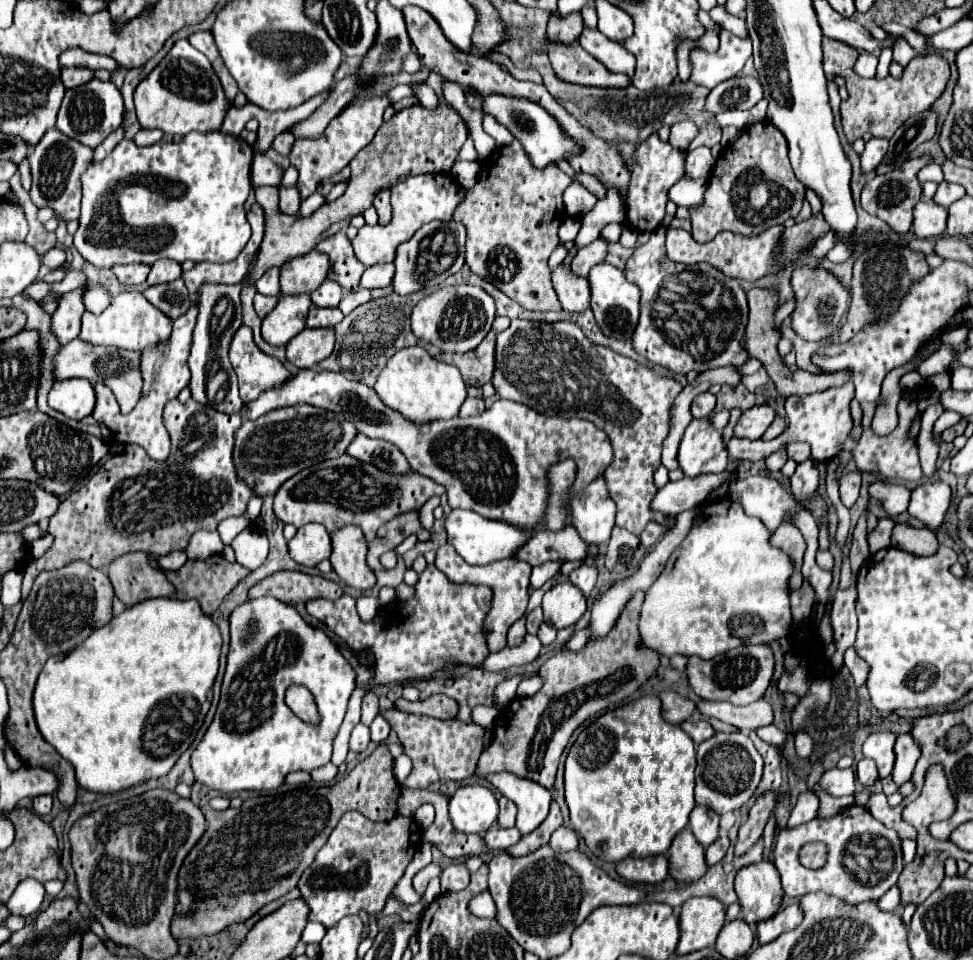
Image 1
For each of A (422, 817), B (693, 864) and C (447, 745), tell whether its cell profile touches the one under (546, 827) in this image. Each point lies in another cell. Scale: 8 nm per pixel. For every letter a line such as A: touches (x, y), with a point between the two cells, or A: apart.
A: apart
B: apart
C: apart

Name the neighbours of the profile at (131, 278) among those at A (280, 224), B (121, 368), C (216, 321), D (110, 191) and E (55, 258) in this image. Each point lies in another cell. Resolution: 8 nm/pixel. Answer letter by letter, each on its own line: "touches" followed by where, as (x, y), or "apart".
A: apart
B: apart
C: apart
D: touches (132, 262)
E: apart

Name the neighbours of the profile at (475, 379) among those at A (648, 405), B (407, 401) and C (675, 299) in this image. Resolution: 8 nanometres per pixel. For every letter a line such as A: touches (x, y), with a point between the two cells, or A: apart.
A: touches (495, 349)
B: touches (461, 375)
C: apart

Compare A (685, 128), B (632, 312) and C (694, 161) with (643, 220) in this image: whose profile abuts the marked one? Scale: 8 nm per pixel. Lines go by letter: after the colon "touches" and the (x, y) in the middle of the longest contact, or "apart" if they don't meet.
A: touches (675, 146)
B: apart
C: touches (683, 163)

